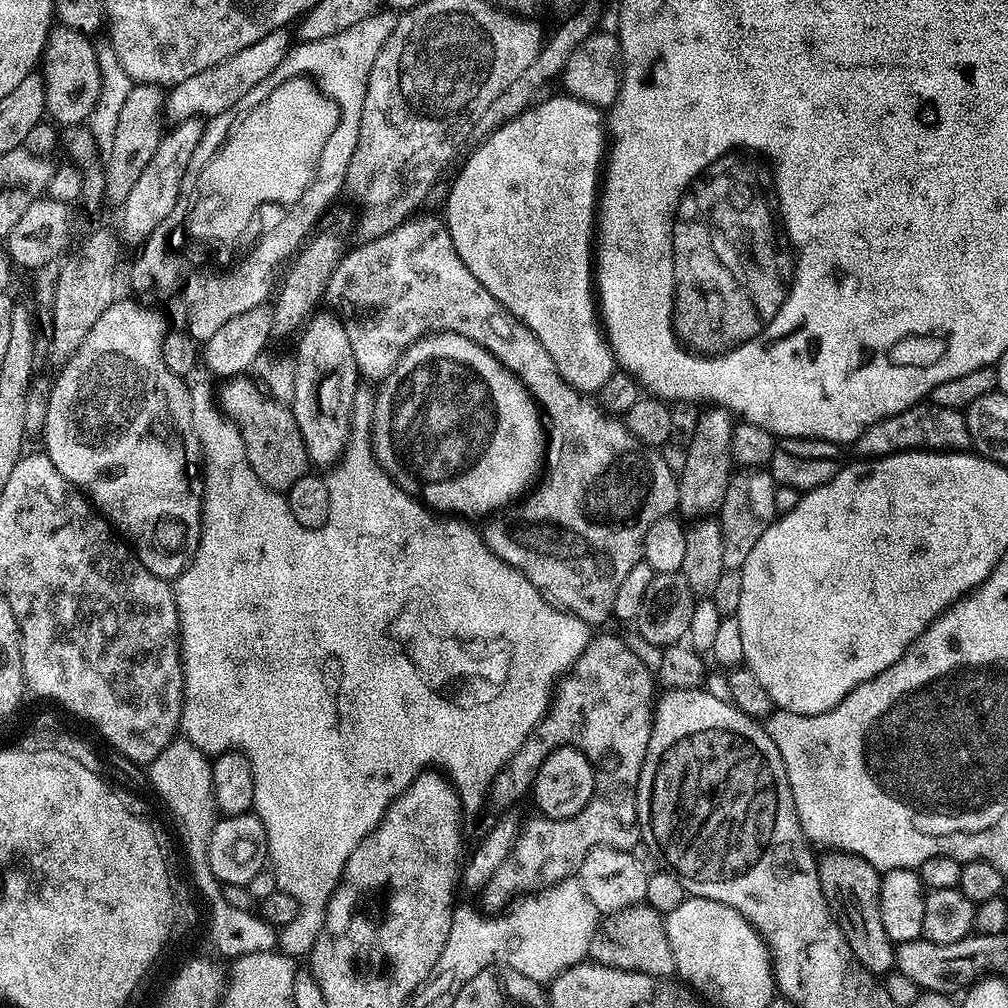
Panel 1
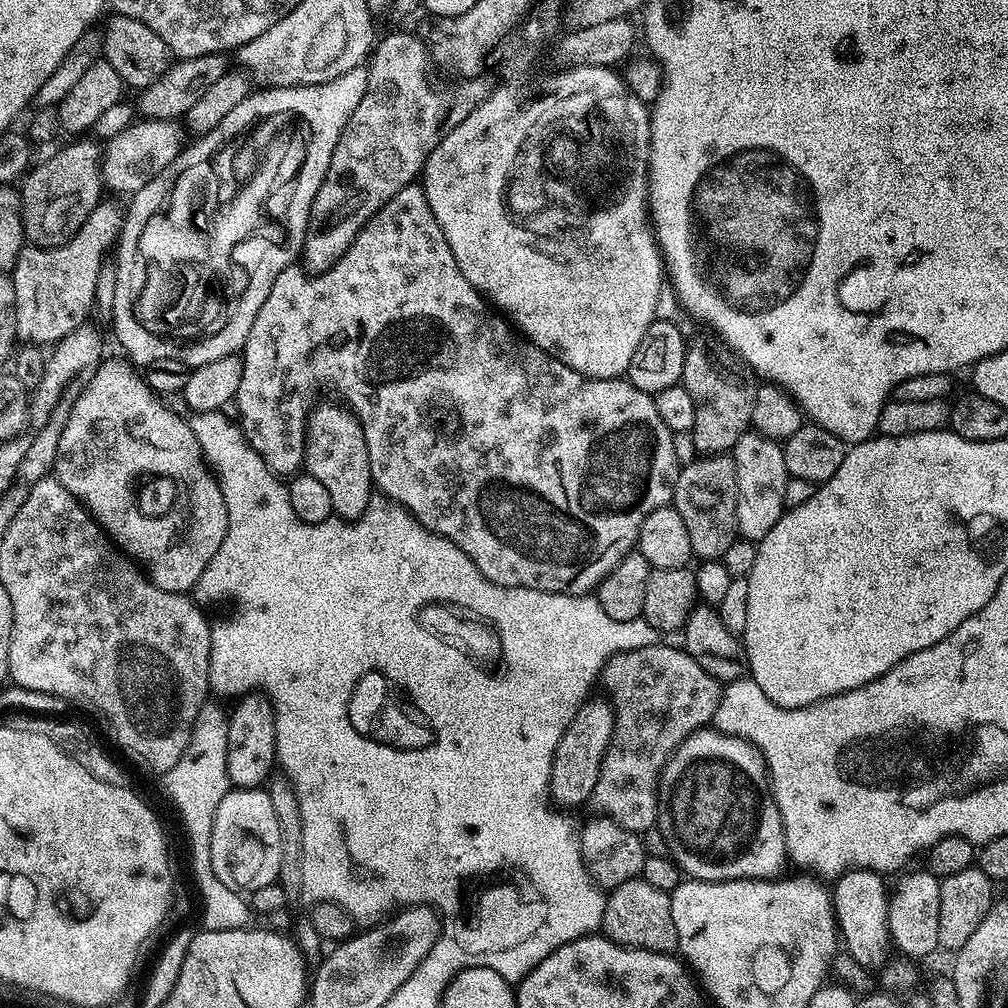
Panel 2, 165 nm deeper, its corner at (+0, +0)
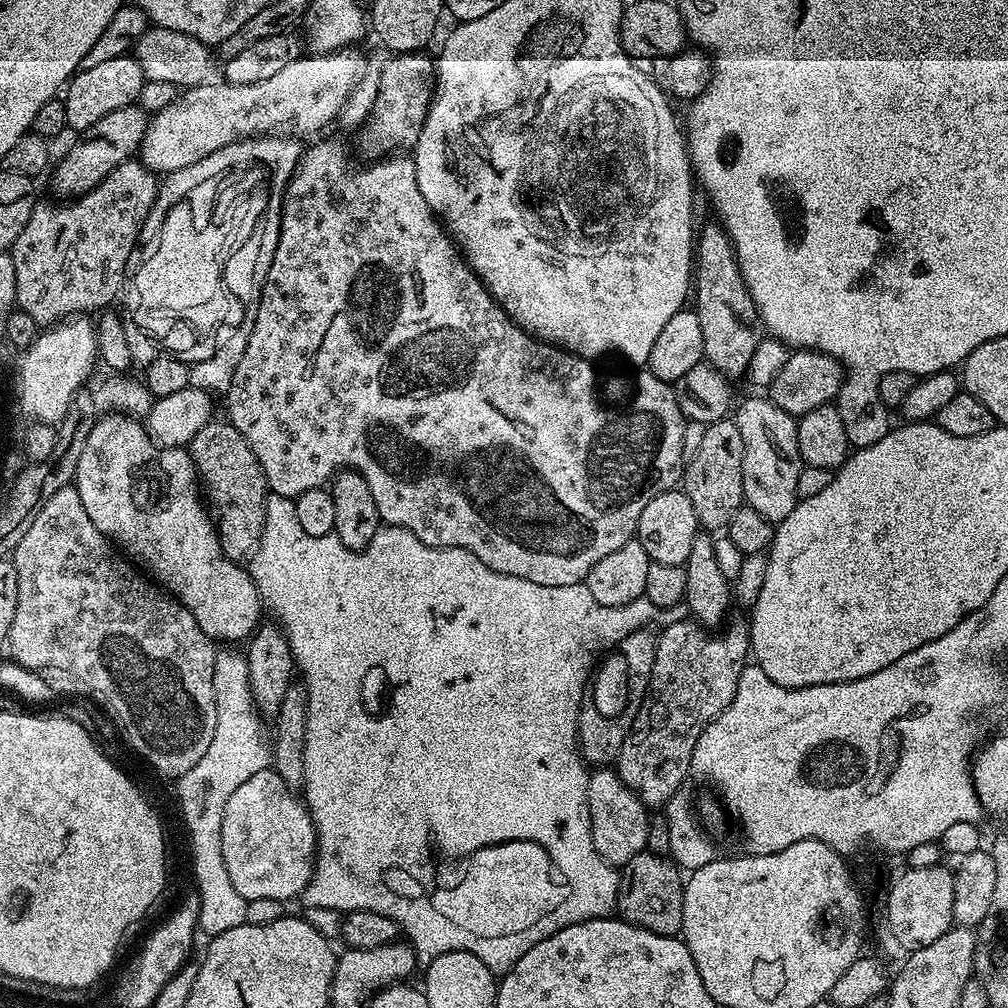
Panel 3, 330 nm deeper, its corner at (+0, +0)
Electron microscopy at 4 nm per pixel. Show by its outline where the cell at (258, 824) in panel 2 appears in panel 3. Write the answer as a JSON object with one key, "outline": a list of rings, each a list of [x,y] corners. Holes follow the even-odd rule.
{"outline":[[[270,766],[258,770],[254,778],[242,782],[242,786],[230,794],[230,802],[226,802],[222,814],[222,862],[226,862],[234,890],[238,890],[246,902],[254,898],[291,902],[310,882],[312,865],[316,863],[316,827],[308,805]]]}

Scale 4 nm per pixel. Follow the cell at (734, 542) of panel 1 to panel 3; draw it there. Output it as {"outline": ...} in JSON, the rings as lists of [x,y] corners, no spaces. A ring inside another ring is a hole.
{"outline":[[[752,394],[749,400],[739,401],[734,412],[738,434],[742,434],[742,486],[747,507],[758,510],[773,526],[794,510],[798,494],[798,474],[802,467],[798,450],[797,417],[786,414],[764,394]]]}

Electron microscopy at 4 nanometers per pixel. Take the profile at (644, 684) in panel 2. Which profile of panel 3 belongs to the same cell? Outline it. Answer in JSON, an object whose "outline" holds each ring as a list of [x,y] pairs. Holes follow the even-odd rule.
{"outline":[[[691,618],[683,620],[682,622],[674,622],[674,626],[663,626],[662,631],[656,637],[656,653],[654,654],[653,672],[650,674],[650,680],[648,682],[648,692],[645,694],[641,708],[635,712],[636,717],[634,718],[632,729],[626,734],[625,742],[622,743],[621,752],[617,754],[614,761],[614,767],[618,775],[622,778],[622,782],[649,809],[663,809],[669,798],[674,795],[675,792],[679,792],[685,787],[683,785],[684,779],[687,781],[690,776],[690,758],[694,754],[694,746],[698,742],[702,730],[710,721],[714,718],[718,718],[718,714],[722,714],[722,710],[726,710],[726,706],[730,706],[730,702],[738,690],[738,678],[742,674],[744,667],[749,663],[749,660],[750,624],[747,619],[736,620],[733,624],[731,624],[731,622],[725,623],[719,630],[712,631],[697,624],[696,621]]]}

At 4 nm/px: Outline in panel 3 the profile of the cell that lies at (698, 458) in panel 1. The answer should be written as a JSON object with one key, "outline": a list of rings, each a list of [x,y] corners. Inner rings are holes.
{"outline":[[[715,223],[712,224],[706,225],[701,232],[699,229],[698,243],[694,248],[694,300],[696,296],[694,311],[698,314],[698,322],[702,322],[704,360],[726,377],[743,377],[750,366],[750,358],[754,358],[756,344],[762,339],[760,316],[756,312],[752,295],[748,293],[748,288],[744,285],[744,279],[736,261],[736,252],[727,235]]]}

